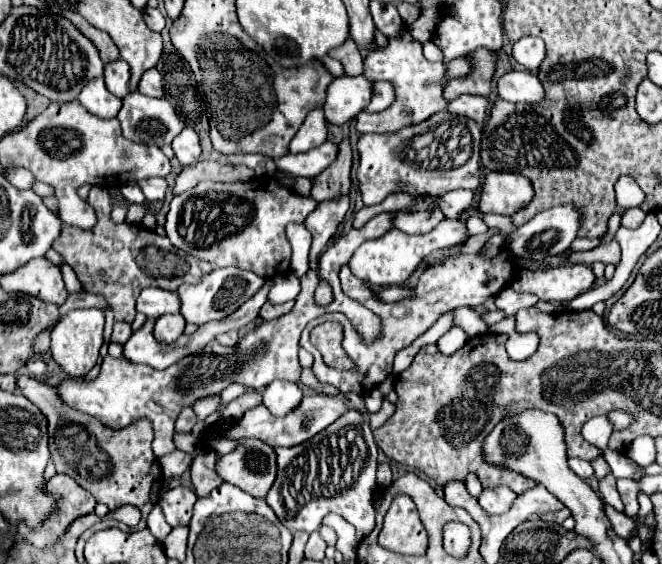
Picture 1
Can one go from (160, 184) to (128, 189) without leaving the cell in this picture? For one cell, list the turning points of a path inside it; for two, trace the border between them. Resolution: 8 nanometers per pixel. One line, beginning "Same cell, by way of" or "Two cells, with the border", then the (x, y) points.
Two cells, with the border (137, 182), (137, 184), (140, 186), (140, 189), (142, 190), (142, 193), (144, 193), (144, 195), (146, 196), (146, 202)

